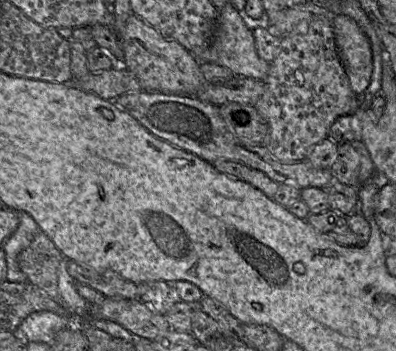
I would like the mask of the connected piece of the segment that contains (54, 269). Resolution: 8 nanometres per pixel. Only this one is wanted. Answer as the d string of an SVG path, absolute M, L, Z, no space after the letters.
M39 230L31 242L17 256L27 281L43 290L57 302L58 267L63 255L47 235Z

